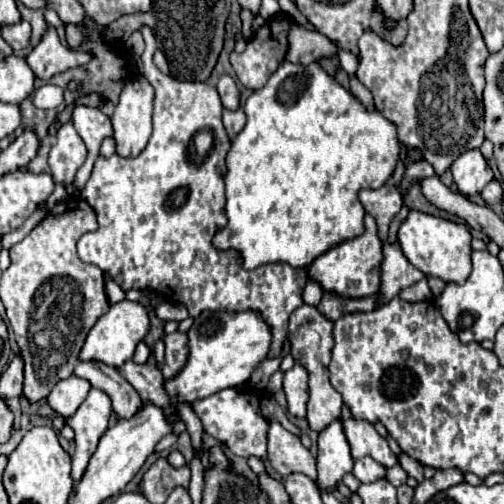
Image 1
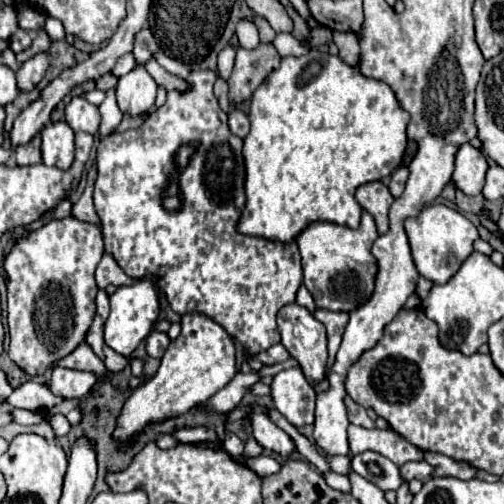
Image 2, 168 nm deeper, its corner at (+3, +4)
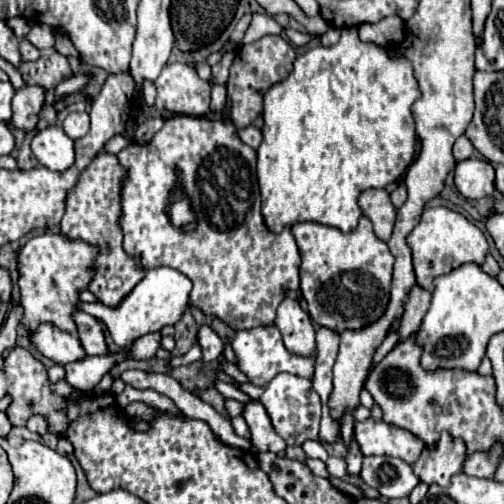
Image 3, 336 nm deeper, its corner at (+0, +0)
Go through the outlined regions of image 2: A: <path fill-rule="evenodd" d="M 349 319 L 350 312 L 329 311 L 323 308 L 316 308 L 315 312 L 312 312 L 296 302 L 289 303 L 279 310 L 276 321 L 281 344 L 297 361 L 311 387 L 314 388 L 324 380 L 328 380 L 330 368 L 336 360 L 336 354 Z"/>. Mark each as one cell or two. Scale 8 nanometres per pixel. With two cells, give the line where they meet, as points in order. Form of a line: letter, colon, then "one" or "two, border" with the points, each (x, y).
A: two, border (313, 312), (312, 314), (325, 328), (327, 340), (326, 364), (329, 368)

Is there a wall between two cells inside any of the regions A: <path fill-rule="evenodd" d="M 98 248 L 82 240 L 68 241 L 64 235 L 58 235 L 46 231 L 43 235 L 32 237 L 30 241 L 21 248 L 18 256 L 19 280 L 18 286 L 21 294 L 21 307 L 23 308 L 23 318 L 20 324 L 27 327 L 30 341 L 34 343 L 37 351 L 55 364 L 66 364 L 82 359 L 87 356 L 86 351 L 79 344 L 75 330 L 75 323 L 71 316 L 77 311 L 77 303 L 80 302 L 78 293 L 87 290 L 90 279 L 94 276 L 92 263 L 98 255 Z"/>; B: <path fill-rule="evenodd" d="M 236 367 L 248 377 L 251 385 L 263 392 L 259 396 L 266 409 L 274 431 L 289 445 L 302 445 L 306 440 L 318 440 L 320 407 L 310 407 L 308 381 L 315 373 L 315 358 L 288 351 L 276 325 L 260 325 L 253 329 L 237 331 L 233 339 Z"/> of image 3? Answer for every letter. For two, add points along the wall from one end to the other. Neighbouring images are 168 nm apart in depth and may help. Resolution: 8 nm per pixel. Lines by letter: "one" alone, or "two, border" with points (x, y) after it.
A: two, border (28, 330), (32, 330), (41, 322), (47, 321), (67, 332), (75, 333)
B: two, border (305, 379), (297, 374), (283, 371), (279, 372), (262, 389)

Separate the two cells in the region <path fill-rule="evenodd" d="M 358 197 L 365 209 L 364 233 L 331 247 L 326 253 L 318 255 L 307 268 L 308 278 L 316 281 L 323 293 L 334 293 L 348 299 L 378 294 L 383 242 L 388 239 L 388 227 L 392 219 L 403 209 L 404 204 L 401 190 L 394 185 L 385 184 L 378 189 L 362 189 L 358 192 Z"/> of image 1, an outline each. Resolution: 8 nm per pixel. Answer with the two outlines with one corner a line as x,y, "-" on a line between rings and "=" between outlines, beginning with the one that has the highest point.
385,184
378,189
362,189
358,192
358,197
365,214
372,215
376,221
378,238
385,242
392,219
403,209
404,197
401,190
394,185
=
365,214
365,231
354,239
342,241
326,253
318,255
307,268
308,278
320,285
323,293
334,293
348,299
377,295
380,287
380,264
383,242
378,238
374,217

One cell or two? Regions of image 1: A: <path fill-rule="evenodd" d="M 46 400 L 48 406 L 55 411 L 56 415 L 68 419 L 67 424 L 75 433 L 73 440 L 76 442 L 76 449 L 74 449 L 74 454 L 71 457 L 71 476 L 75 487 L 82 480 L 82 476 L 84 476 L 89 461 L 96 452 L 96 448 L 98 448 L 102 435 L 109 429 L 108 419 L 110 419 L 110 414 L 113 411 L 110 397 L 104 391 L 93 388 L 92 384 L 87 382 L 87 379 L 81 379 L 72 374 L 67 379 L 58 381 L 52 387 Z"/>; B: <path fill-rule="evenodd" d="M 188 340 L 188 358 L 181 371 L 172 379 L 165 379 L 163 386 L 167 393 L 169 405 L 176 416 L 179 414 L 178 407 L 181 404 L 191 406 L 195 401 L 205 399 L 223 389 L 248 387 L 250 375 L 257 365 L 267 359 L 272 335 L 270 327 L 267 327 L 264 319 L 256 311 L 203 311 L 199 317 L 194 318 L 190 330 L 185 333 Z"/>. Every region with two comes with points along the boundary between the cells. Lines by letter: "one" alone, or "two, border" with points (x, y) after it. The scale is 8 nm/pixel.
A: two, border (92, 387), (81, 403), (68, 419)
B: one

